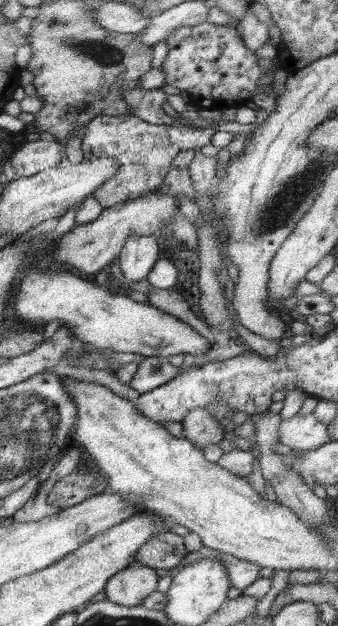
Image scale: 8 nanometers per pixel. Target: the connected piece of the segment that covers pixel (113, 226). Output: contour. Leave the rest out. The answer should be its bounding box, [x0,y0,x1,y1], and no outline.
[52,192,177,274]

